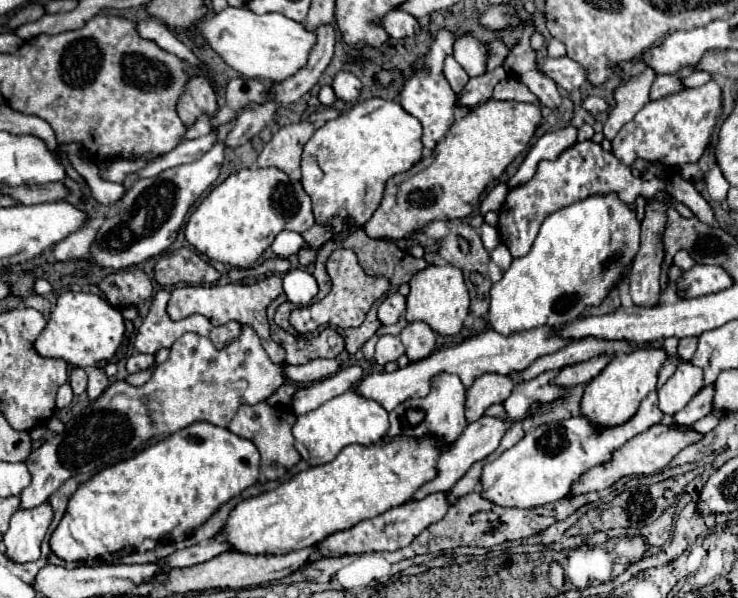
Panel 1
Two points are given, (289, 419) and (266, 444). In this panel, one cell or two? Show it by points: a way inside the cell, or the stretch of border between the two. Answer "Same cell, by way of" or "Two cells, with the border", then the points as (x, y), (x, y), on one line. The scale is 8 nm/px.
Same cell, by way of (281, 435)

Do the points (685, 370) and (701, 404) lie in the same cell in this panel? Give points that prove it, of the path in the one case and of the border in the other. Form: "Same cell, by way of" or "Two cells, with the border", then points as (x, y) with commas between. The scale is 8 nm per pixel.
Two cells, with the border (672, 415), (685, 408), (691, 401), (691, 398), (694, 398), (704, 387)

